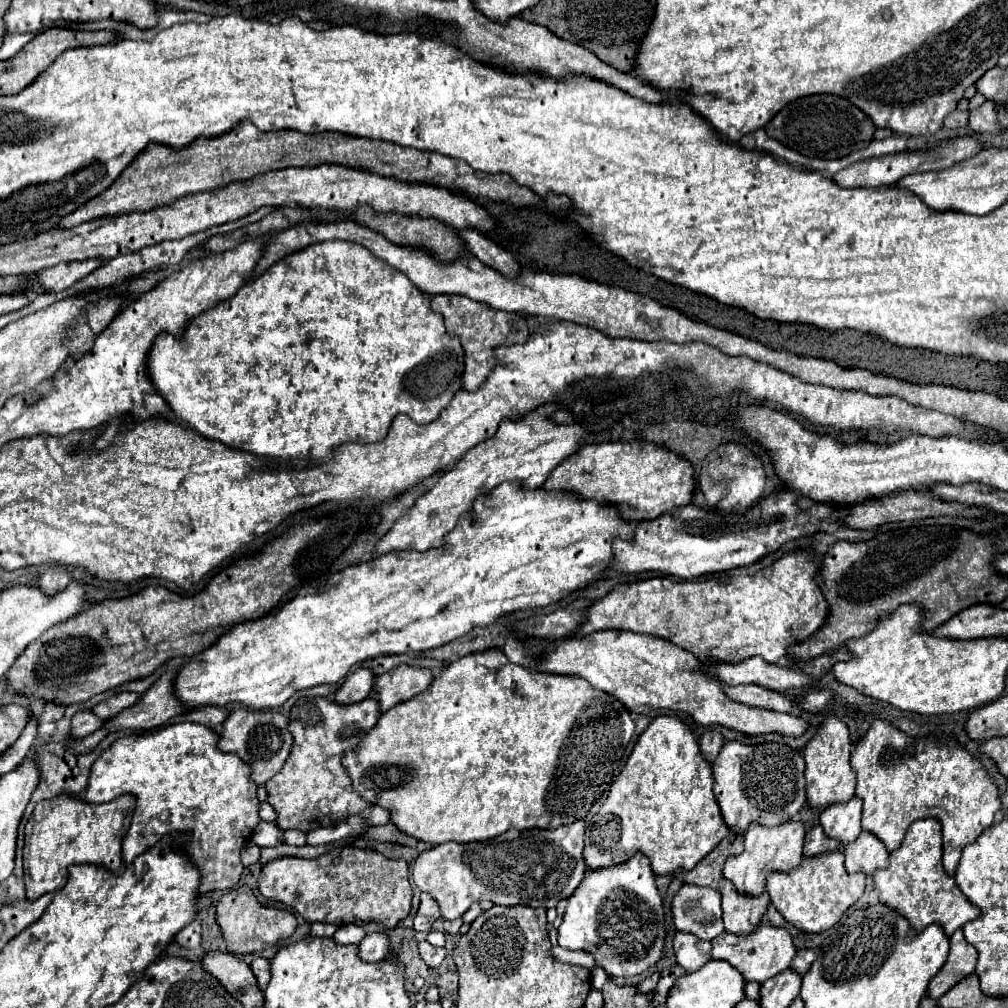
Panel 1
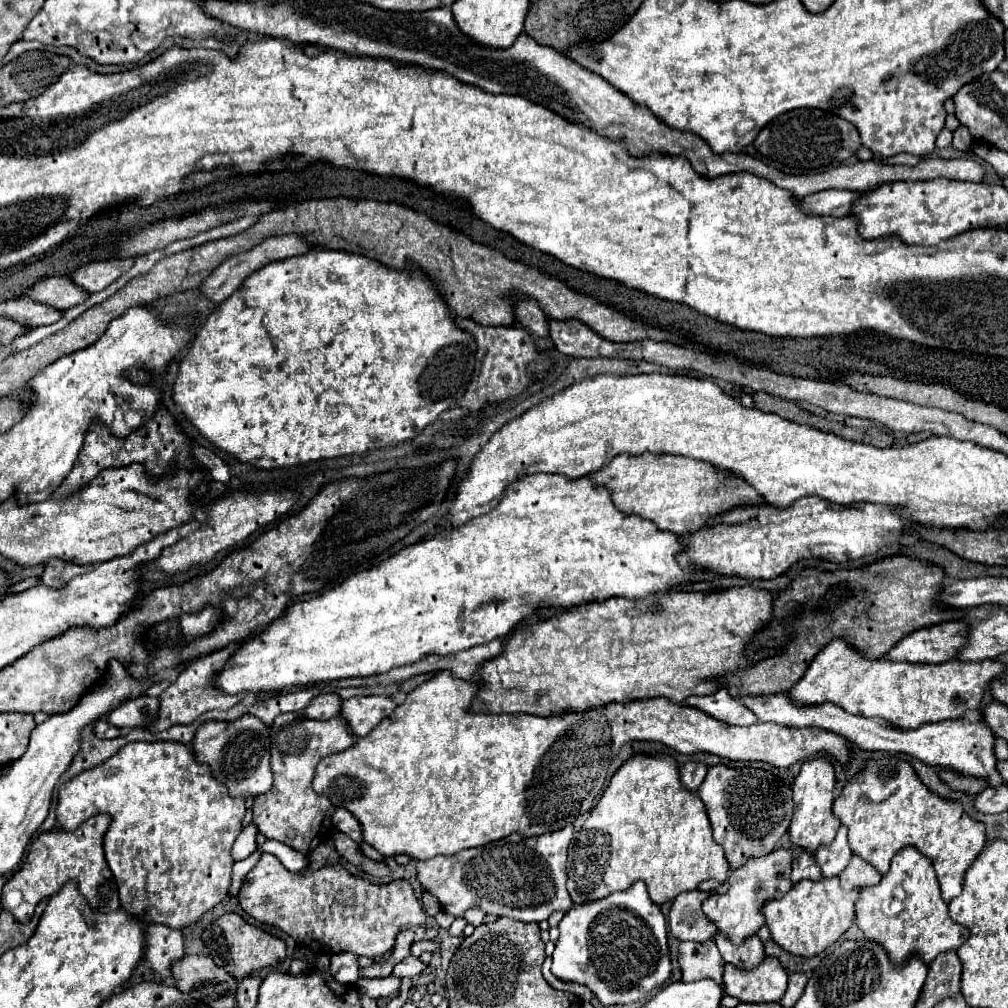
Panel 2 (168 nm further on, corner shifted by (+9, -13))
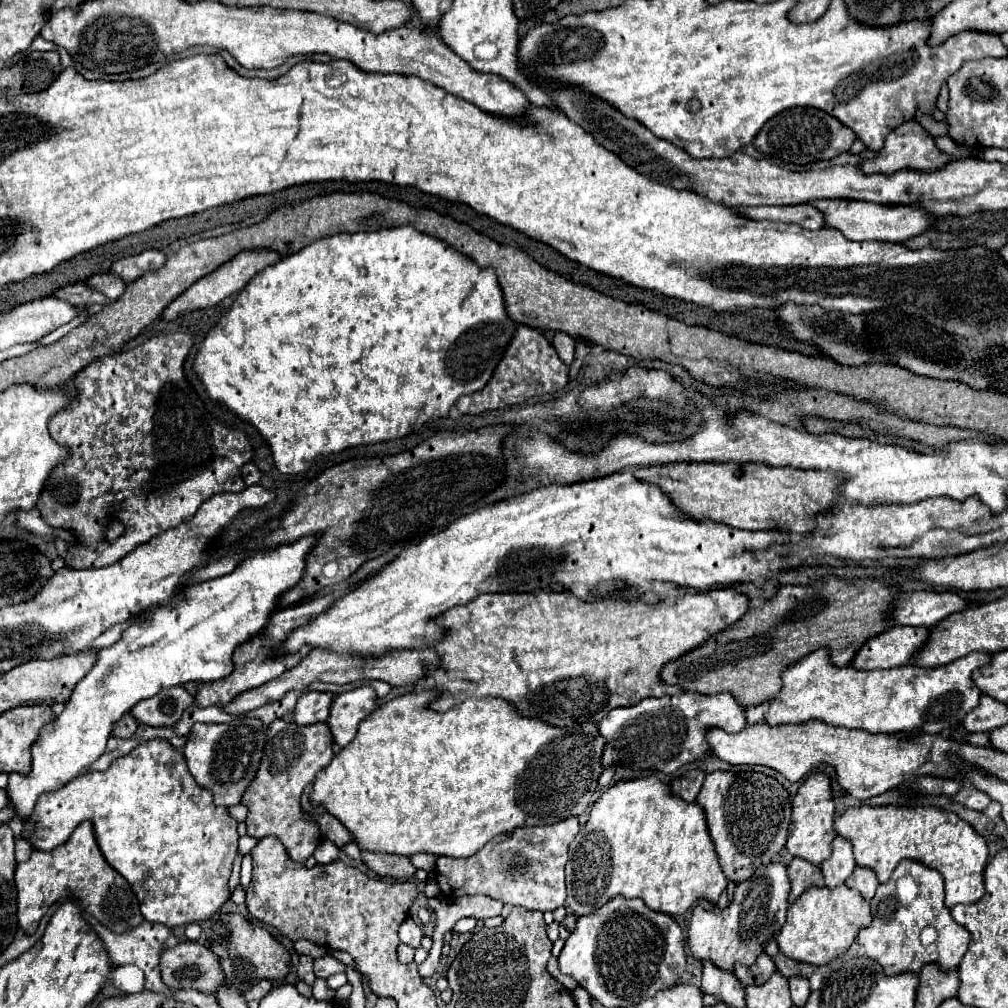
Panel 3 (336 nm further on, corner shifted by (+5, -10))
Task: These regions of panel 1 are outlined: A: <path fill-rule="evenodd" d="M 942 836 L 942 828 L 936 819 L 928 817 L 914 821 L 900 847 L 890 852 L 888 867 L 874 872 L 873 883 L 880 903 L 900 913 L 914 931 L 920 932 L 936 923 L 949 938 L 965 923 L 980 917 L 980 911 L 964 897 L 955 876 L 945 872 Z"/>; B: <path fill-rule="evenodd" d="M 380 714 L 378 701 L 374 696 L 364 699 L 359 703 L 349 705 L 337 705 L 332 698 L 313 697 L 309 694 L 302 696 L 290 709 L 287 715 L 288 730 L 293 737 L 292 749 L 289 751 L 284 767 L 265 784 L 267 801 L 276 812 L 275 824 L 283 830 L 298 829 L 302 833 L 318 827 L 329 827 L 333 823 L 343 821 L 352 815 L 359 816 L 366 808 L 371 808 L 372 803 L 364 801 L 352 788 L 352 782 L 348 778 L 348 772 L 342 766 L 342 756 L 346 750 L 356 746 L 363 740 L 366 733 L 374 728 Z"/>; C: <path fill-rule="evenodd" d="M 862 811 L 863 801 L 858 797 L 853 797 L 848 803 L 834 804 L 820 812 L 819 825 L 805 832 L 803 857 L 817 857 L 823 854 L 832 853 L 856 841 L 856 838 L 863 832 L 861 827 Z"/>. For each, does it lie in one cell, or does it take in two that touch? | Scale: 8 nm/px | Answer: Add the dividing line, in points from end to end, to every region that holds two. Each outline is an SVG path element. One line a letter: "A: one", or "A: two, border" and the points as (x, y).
A: one
B: one
C: two, border (819, 824), (828, 836), (838, 842), (840, 848)

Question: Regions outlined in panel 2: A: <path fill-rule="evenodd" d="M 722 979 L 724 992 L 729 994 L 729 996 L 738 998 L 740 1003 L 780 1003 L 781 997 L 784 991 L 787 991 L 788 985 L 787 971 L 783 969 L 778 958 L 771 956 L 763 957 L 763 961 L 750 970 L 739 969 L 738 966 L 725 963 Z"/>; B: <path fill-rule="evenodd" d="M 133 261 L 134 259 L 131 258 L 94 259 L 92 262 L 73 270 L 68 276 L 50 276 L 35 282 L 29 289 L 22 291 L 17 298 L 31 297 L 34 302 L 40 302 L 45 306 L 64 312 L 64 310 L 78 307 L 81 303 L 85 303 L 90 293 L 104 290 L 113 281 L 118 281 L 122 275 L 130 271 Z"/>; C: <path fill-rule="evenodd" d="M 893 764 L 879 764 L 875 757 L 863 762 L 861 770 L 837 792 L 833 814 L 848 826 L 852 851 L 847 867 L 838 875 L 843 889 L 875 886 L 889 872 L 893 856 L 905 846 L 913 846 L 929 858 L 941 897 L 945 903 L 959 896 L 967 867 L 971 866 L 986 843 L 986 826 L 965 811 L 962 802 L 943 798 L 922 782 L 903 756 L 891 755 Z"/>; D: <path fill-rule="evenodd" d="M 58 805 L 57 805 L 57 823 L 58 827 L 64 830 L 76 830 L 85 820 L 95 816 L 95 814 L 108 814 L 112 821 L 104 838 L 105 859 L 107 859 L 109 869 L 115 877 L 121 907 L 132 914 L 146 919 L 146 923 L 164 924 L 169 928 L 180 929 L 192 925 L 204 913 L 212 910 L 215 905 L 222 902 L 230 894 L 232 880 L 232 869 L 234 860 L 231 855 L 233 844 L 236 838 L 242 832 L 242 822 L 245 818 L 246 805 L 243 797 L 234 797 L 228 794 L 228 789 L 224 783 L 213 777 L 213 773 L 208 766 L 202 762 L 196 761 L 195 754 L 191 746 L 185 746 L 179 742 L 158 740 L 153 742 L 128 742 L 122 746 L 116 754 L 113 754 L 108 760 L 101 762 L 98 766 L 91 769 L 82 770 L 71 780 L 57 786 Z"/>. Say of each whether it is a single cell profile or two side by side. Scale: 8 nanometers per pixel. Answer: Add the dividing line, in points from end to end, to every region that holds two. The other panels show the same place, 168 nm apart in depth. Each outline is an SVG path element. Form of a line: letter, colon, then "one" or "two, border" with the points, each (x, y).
A: one
B: two, border (68, 276), (76, 285), (90, 292)
C: two, border (852, 855), (857, 854), (862, 857), (882, 874)
D: one

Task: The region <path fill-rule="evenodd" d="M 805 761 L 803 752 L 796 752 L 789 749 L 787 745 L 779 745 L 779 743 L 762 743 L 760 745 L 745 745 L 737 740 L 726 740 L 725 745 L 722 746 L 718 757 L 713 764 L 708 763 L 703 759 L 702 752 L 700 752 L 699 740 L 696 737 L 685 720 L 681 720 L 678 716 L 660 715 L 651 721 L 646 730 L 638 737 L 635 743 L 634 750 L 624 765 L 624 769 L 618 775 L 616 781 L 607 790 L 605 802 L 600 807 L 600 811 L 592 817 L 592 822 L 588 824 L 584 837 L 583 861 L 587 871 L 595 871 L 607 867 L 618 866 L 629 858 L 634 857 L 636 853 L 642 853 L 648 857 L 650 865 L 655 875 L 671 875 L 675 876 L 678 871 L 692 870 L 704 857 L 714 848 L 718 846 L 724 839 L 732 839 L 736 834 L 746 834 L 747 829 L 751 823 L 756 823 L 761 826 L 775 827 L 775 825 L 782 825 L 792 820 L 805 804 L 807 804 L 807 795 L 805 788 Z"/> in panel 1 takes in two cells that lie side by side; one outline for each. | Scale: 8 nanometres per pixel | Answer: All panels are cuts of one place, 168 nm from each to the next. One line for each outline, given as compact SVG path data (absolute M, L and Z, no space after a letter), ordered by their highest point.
M660 715L651 721L646 730L638 737L637 743L635 743L634 750L631 752L630 757L624 765L624 769L618 775L616 781L613 781L612 785L607 790L605 802L600 807L600 811L592 817L592 822L588 824L587 830L584 837L584 850L583 850L583 861L585 869L587 871L595 871L604 869L607 867L618 866L623 864L625 861L629 861L629 858L634 857L636 853L642 853L645 857L648 857L650 865L655 875L671 875L675 876L678 871L692 870L704 857L714 848L718 846L724 839L732 839L734 837L733 831L730 831L724 819L722 819L720 807L718 806L716 796L713 791L714 777L712 775L711 763L703 759L702 752L700 752L699 740L696 737L689 725L686 724L685 720L681 720L678 716Z
M726 740L712 766L714 795L722 819L733 834L746 834L751 823L775 827L792 820L805 804L805 761L803 752L779 743L745 745Z

